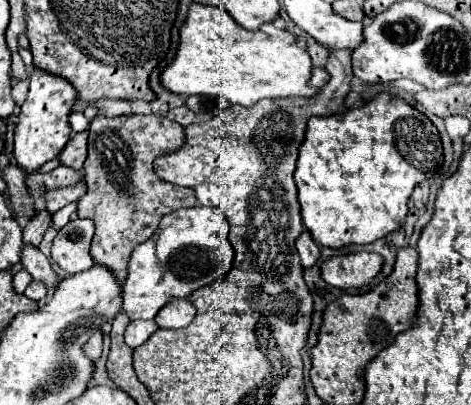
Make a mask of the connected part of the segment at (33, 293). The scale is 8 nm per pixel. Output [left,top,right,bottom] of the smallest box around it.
[25,280,47,300]

